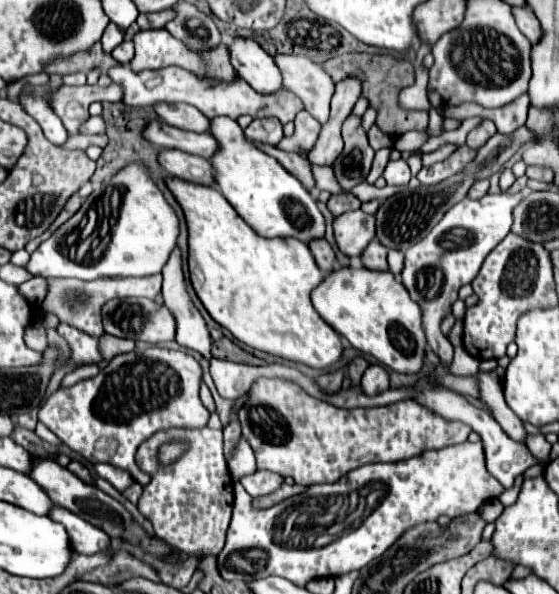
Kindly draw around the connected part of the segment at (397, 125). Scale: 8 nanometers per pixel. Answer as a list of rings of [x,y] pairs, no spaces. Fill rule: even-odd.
[[[342,54],[336,58],[330,58],[326,62],[322,62],[322,66],[326,68],[326,72],[332,76],[334,82],[342,82],[350,76],[356,76],[362,82],[362,98],[366,98],[370,102],[370,108],[374,108],[378,112],[376,116],[376,126],[396,138],[402,136],[408,130],[426,130],[428,128],[428,112],[424,110],[400,110],[398,108],[398,92],[400,88],[412,86],[412,64],[408,60],[394,60],[392,56],[374,56],[374,54]]]

